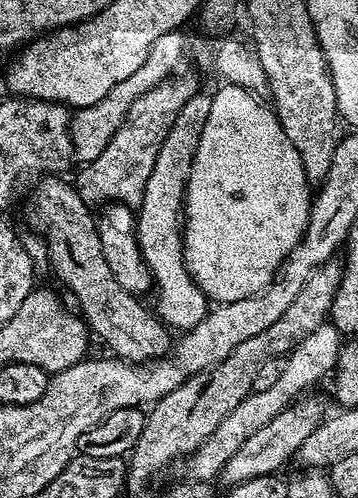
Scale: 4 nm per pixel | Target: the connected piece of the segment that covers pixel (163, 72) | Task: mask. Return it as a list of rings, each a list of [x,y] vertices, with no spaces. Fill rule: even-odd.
[[[180,30],[162,34],[150,48],[145,62],[134,71],[134,74],[130,74],[130,78],[123,79],[95,104],[85,108],[76,108],[72,112],[72,124],[68,129],[72,139],[72,154],[77,161],[87,162],[98,158],[98,154],[102,154],[102,150],[106,150],[106,142],[110,142],[112,135],[120,128],[132,103],[142,94],[146,94],[146,90],[158,86],[158,82],[167,80],[179,69],[176,67],[183,62],[184,51],[188,48],[188,40],[183,34],[184,32]]]

